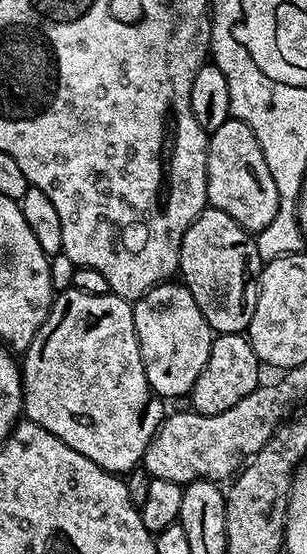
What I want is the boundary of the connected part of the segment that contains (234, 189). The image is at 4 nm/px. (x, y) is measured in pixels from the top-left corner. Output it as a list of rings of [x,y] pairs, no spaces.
[[[229,118],[221,129],[210,132],[207,140],[207,201],[210,206],[229,213],[237,225],[245,230],[258,233],[264,231],[277,217],[279,212],[279,194],[277,185],[265,165],[265,153],[253,137],[253,129],[245,121]]]

